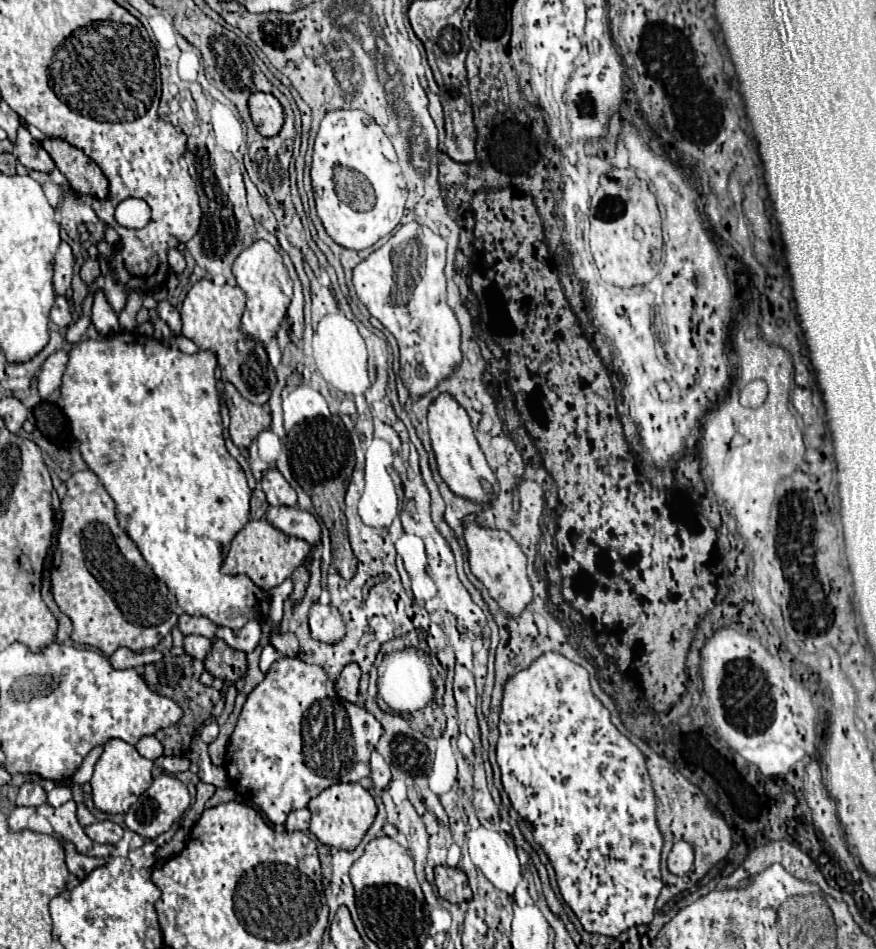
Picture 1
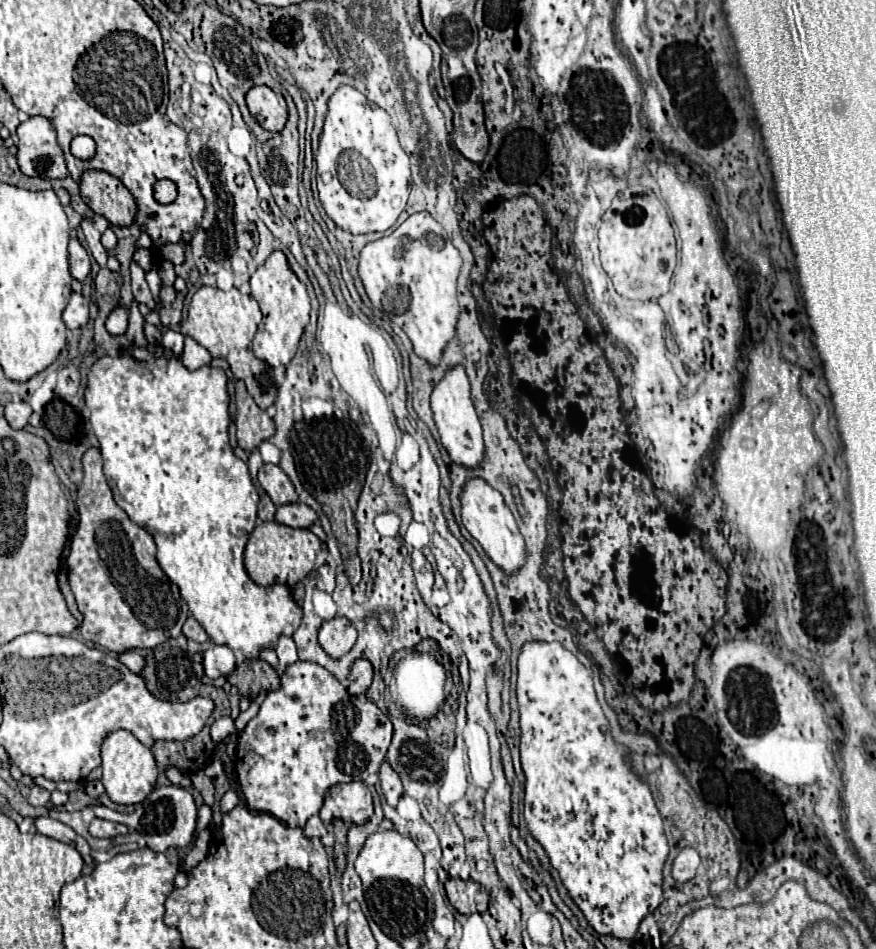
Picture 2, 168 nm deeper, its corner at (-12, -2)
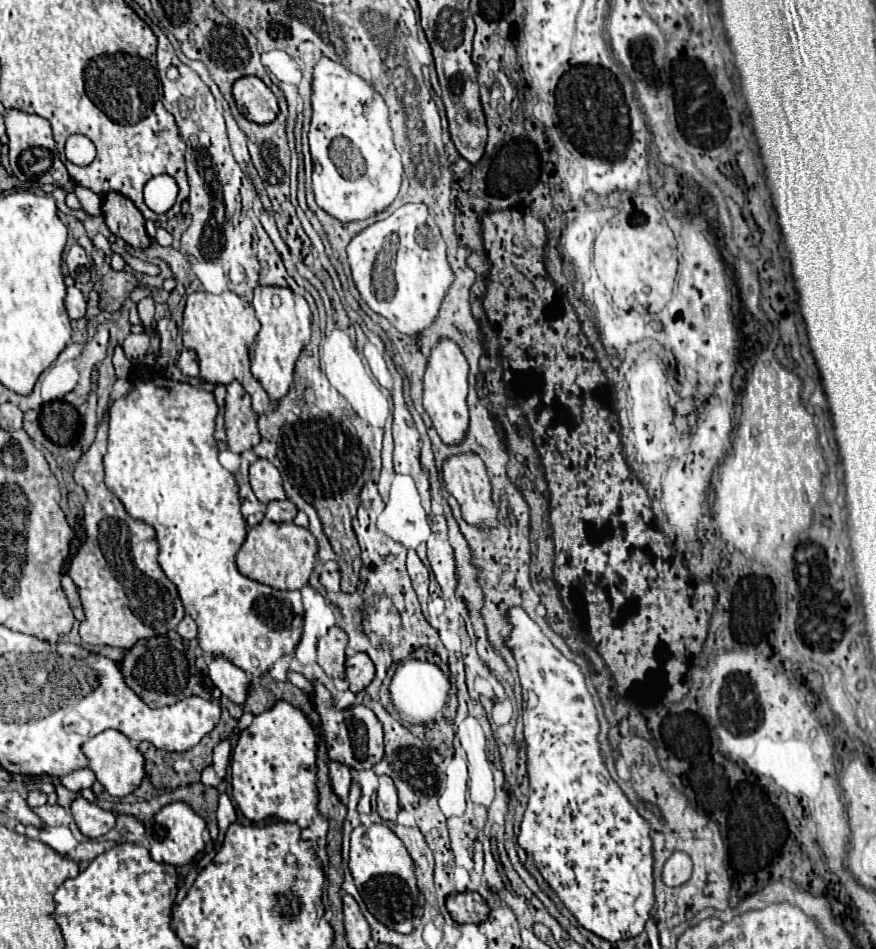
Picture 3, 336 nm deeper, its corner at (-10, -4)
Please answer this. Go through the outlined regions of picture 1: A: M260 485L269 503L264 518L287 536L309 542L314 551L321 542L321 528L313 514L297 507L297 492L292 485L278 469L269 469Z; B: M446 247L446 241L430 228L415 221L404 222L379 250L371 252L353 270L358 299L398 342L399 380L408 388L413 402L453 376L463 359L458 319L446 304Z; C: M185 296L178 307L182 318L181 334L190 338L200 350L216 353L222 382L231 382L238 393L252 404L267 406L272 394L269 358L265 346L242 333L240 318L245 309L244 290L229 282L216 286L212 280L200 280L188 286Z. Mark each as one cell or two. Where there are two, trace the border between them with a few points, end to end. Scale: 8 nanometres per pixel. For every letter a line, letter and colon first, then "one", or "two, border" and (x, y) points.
A: two, border (269, 505), (283, 505), (296, 507)
B: one
C: one

